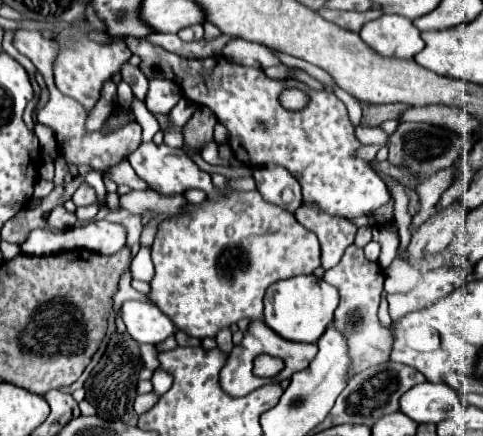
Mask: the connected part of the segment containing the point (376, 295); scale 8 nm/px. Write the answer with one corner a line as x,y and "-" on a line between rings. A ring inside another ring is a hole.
349,245
341,261
333,267
327,269
323,279
337,287
339,291
339,307
335,309
335,323
347,333
347,339
351,343
351,359
353,359
353,373
359,373
371,365
379,365
383,361
389,361
391,353
391,331
381,327
377,319
377,309
383,293
383,281
385,273
377,263
371,263
365,259
363,249
357,245

